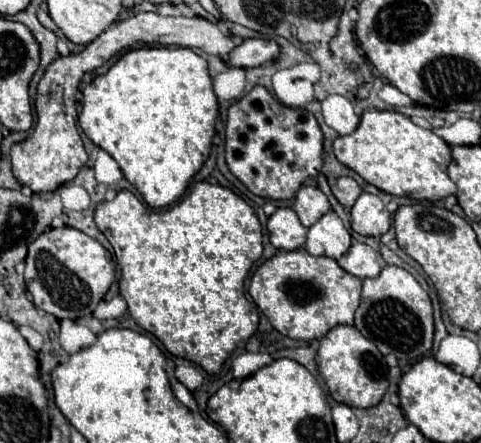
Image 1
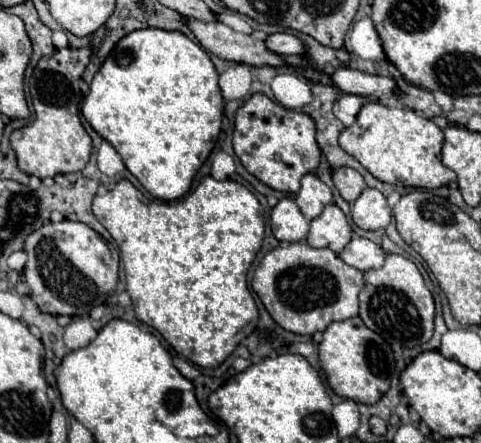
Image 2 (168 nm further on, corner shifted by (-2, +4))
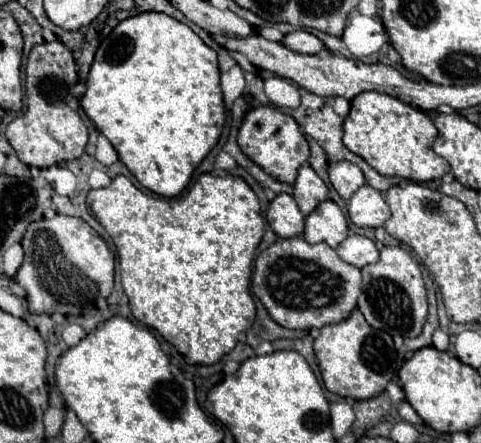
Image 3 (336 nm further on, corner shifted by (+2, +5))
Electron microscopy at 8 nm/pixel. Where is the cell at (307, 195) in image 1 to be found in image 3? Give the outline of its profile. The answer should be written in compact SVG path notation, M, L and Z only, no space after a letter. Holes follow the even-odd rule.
M304 163L300 169L298 169L298 177L296 177L296 183L294 183L294 199L300 207L300 211L304 215L312 213L312 209L324 201L328 197L328 187L326 183L316 175L316 171Z

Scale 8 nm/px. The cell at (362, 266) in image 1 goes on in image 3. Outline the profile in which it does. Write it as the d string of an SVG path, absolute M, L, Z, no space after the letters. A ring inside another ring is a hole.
M350 235L346 237L336 253L340 255L342 261L348 261L350 265L362 269L364 265L370 265L370 263L376 263L378 261L378 247L372 239L364 237L364 235Z

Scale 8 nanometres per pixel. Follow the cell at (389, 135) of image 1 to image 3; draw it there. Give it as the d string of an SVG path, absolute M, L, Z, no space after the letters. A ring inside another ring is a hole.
M378 91L358 93L350 101L350 113L344 121L344 145L352 153L360 155L382 175L396 175L416 183L442 179L450 171L448 161L432 151L436 135L438 131L424 111Z

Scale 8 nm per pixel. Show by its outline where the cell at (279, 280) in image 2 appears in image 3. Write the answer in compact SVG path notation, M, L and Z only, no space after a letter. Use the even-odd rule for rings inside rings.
M304 237L282 239L264 249L254 263L252 291L268 309L270 317L288 329L312 329L338 323L354 309L360 295L362 273L344 263L336 251L324 243L310 245Z

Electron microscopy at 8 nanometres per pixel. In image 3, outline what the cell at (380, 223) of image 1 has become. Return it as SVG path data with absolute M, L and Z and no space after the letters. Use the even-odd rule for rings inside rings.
M362 185L348 203L348 215L358 227L380 227L388 221L390 209L380 191L370 185Z

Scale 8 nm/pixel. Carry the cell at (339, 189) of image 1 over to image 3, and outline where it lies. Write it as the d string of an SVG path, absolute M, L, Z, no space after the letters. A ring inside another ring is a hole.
M338 161L330 165L328 175L330 175L332 187L338 191L342 199L350 199L366 183L360 167L350 161Z

